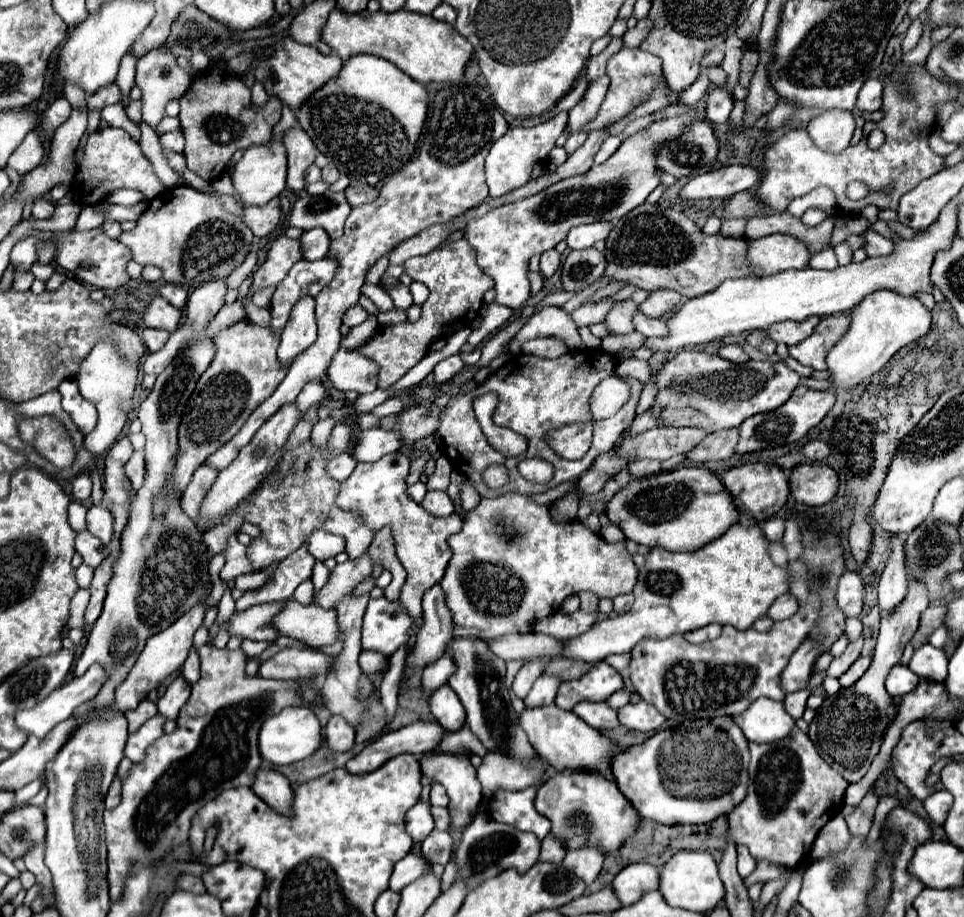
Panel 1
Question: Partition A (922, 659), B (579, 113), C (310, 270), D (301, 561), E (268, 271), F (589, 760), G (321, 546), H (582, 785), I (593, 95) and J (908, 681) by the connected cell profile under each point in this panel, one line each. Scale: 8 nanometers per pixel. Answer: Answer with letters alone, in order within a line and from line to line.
A
B I
C
D
E
F
G
H
J

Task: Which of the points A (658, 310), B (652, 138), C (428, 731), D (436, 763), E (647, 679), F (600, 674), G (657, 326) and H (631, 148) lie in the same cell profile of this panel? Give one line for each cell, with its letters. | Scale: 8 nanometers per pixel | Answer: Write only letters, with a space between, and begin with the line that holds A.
A
B H
C
D
E
F
G

